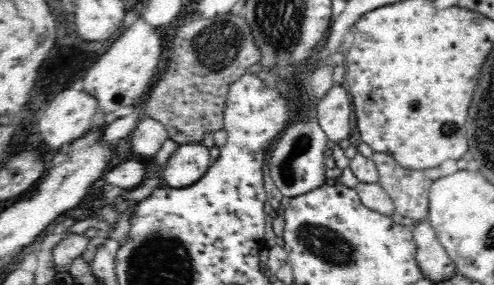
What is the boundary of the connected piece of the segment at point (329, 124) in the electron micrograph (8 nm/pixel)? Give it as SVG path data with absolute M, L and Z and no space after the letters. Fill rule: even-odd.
M335 82L320 98L315 117L326 136L336 144L351 133L351 102L344 85Z

